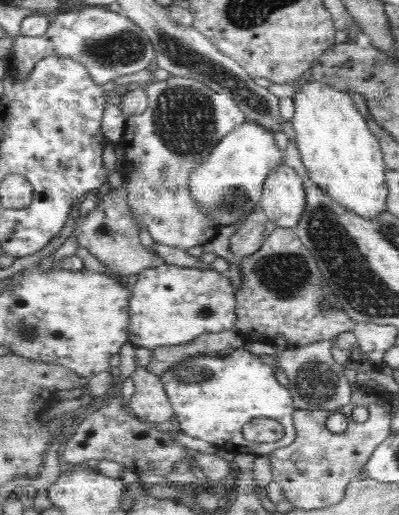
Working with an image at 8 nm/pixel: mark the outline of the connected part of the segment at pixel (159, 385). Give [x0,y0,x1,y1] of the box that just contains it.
[128,364,174,423]

